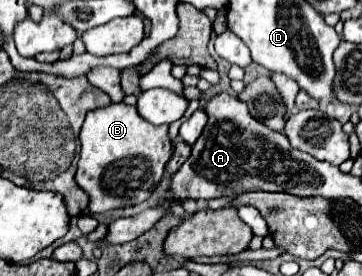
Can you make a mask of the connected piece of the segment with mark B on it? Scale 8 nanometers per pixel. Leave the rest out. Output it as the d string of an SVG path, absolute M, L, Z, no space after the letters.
M110 103L86 115L80 131L80 161L76 183L90 195L90 213L106 213L120 207L132 207L150 197L164 175L164 165L172 157L168 127L154 127L144 121L134 105Z

